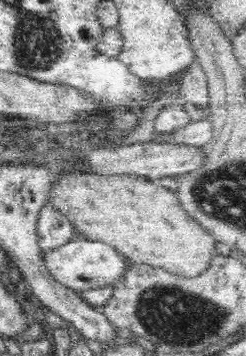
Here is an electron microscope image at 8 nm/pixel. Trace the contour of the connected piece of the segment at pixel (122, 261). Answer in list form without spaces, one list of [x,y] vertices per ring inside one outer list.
[[[79,237],[75,240],[66,240],[53,248],[41,248],[38,258],[42,262],[42,267],[55,282],[77,292],[115,284],[116,280],[125,272],[128,264],[125,257],[119,254],[113,246],[98,240],[87,240]]]

